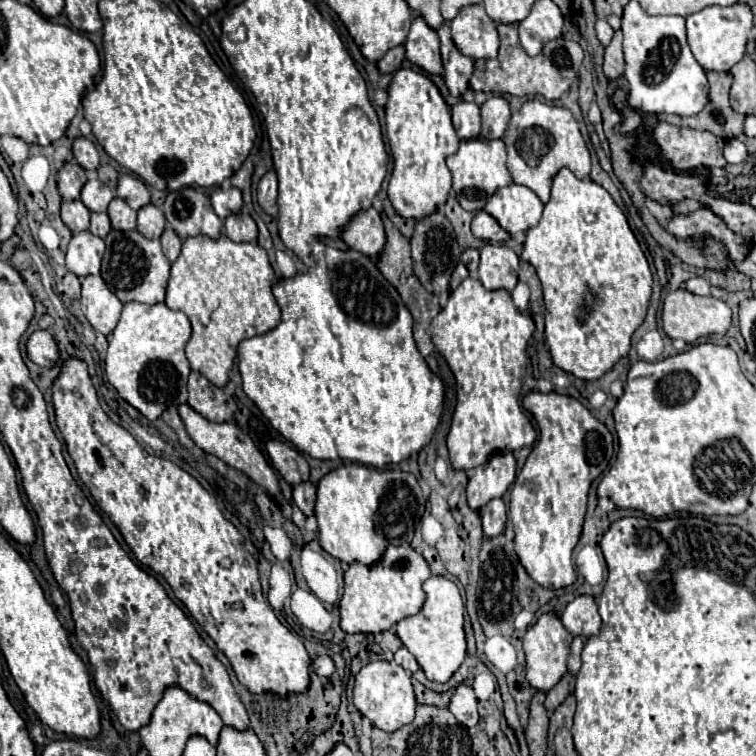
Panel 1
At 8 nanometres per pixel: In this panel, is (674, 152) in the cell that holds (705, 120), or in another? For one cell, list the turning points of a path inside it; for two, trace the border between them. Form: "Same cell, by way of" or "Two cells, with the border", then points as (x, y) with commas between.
Two cells, with the border (659, 121), (665, 121), (680, 127), (691, 127), (698, 131), (709, 131), (716, 137), (721, 137), (725, 140)

